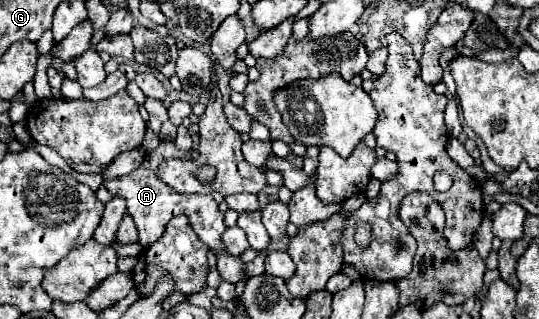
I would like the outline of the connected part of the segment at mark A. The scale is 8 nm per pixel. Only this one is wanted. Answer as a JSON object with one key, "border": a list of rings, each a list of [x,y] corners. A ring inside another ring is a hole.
{"border":[[[164,140],[164,142],[160,142],[160,146],[156,150],[148,152],[144,156],[142,164],[132,174],[122,176],[122,178],[114,178],[114,180],[104,180],[104,186],[110,190],[110,194],[120,194],[126,198],[126,210],[134,218],[134,224],[138,228],[138,242],[144,248],[162,236],[170,218],[184,214],[190,220],[190,226],[196,232],[196,236],[204,244],[208,244],[212,250],[218,252],[218,270],[220,270],[222,280],[228,280],[232,284],[236,284],[238,280],[244,280],[244,264],[238,258],[226,254],[224,246],[220,242],[220,234],[224,232],[226,226],[224,226],[224,214],[220,212],[218,202],[210,194],[178,194],[176,190],[172,190],[168,184],[164,184],[160,180],[158,168],[162,162],[166,162],[170,158],[190,162],[190,160],[194,160],[194,150],[178,150],[172,140]]]}

